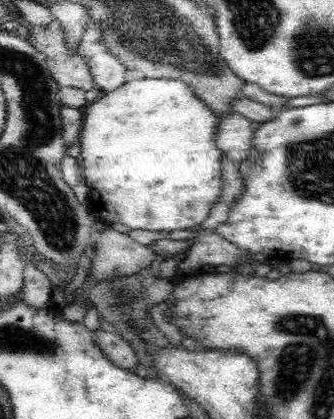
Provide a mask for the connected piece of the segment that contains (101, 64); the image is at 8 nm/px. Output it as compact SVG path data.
M86 22L79 53L89 66L95 87L103 94L120 88L126 82L127 68L107 51L101 40L101 22Z

